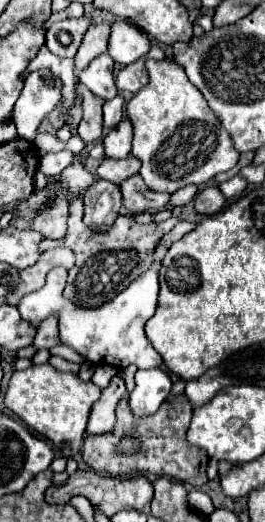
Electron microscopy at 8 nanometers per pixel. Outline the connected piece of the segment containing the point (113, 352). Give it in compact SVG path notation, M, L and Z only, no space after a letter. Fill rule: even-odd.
M63 267L49 271L47 283L41 289L27 293L21 299L17 309L25 321L33 323L33 327L39 327L43 319L55 313L59 321L59 341L71 347L73 351L77 351L81 357L85 357L85 361L93 365L113 365L117 369L123 369L127 365L137 365L139 369L161 367L163 359L149 343L145 329L143 329L157 307L157 293L159 293L157 267L147 269L125 291L115 295L105 305L93 307L93 309L79 307L63 297L63 275L67 275Z

